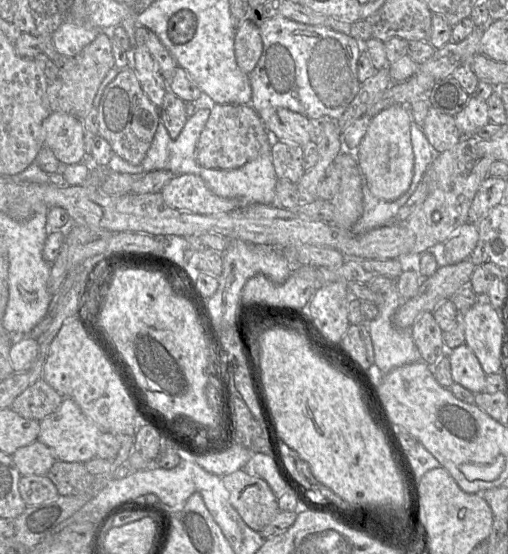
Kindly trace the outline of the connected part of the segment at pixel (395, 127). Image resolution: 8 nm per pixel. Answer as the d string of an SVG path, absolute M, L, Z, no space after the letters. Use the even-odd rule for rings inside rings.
M395 104L374 116L356 152L364 182L377 198L395 201L409 189L413 178L414 153L410 131L409 108Z

